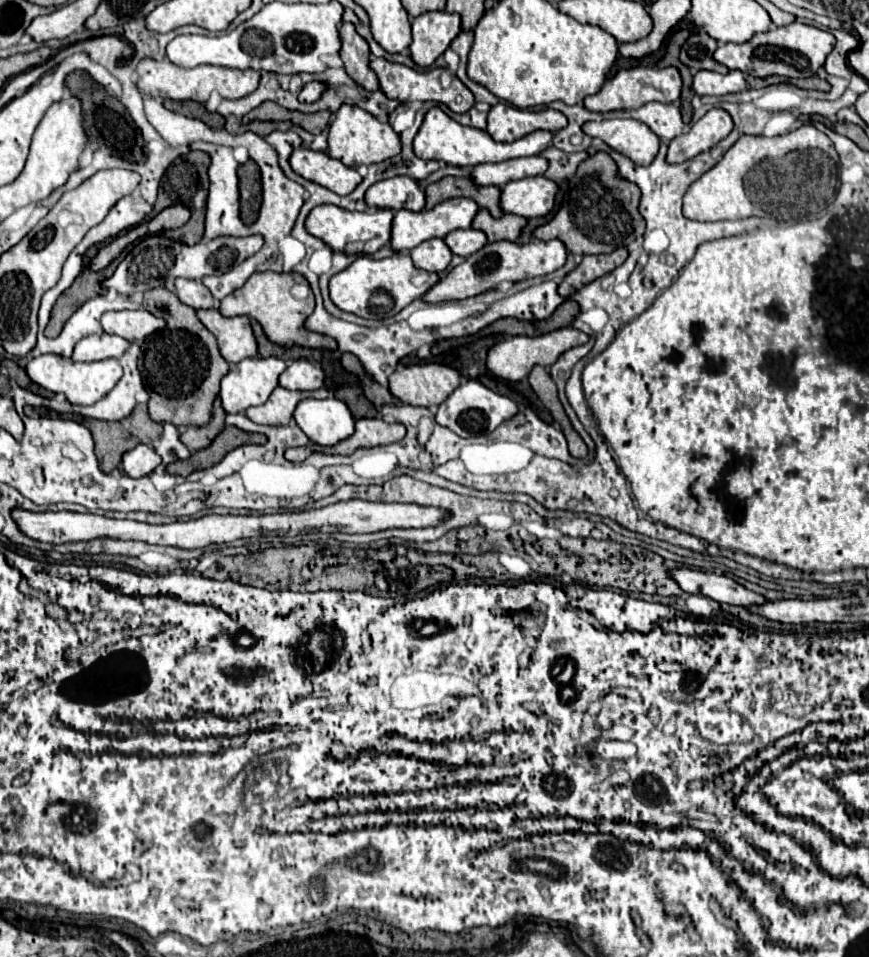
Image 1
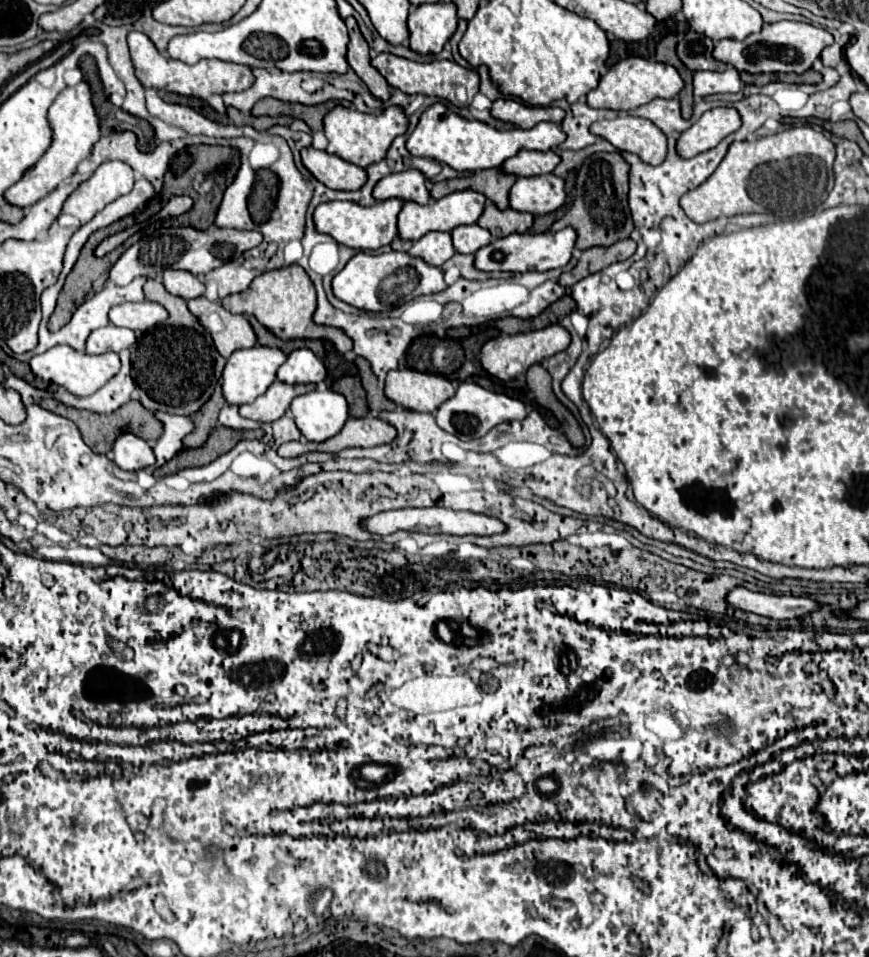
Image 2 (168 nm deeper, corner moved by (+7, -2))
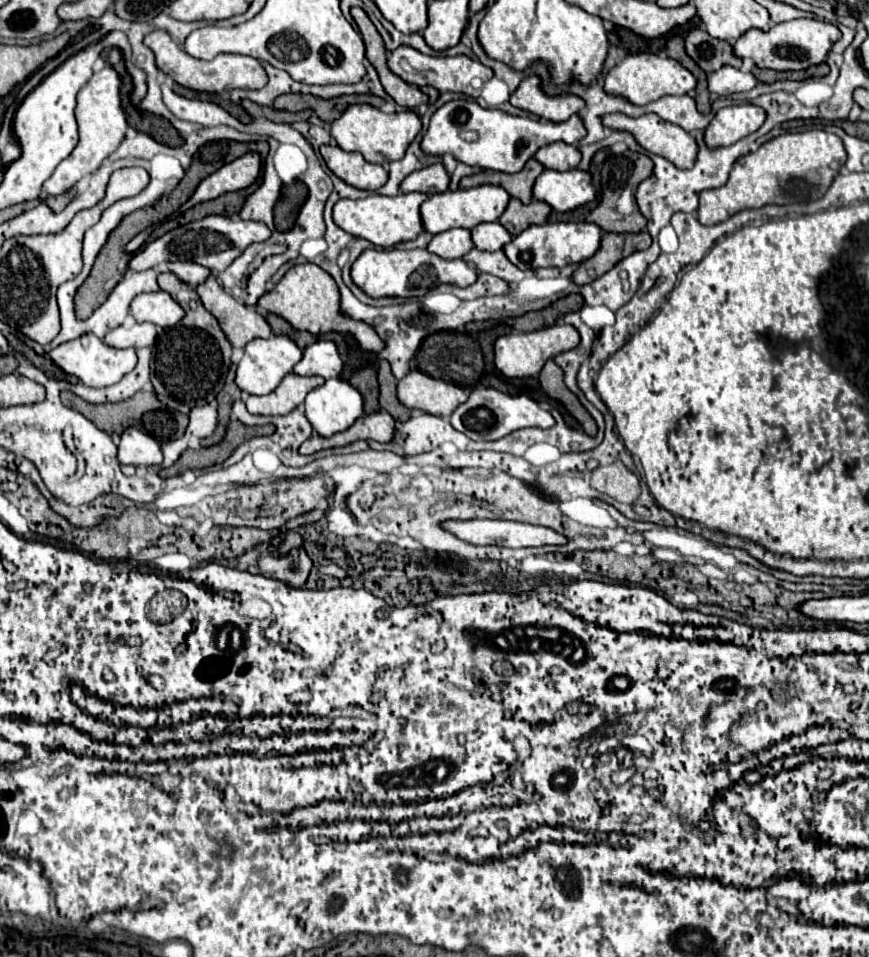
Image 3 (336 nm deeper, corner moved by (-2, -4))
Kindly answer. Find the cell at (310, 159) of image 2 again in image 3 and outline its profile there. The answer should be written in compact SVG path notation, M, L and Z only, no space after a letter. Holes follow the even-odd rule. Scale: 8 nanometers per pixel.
M331 144L321 146L319 152L327 168L349 186L375 192L387 182L387 172L383 170L383 166L367 162L357 152L345 152L339 146L331 146Z

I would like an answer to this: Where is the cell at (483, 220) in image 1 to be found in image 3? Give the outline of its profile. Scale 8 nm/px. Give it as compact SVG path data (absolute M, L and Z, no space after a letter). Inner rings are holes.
M511 198L507 210L501 214L499 224L509 230L511 236L519 236L531 224L545 224L551 206L545 202L533 200L531 204L521 204L517 198Z

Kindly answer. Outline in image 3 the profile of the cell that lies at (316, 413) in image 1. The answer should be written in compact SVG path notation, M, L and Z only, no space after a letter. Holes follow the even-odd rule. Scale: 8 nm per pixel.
M333 378L333 380L327 380L321 388L315 388L307 394L307 398L305 398L305 416L307 416L313 430L319 436L329 438L337 432L349 430L353 426L353 422L359 416L363 416L363 398L349 382Z

